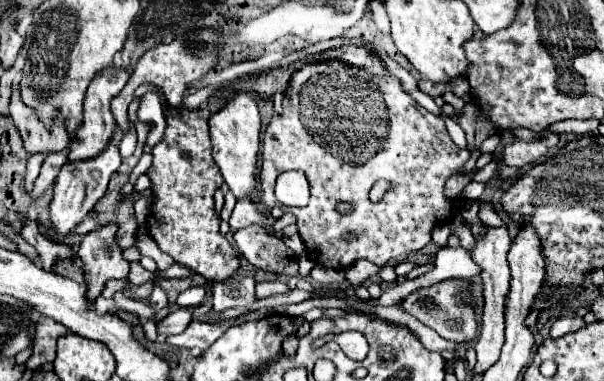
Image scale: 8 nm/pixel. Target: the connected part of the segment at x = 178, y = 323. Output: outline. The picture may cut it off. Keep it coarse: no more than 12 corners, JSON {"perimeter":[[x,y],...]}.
{"perimeter":[[174,308],[158,322],[158,336],[168,338],[186,330],[190,308]]}

